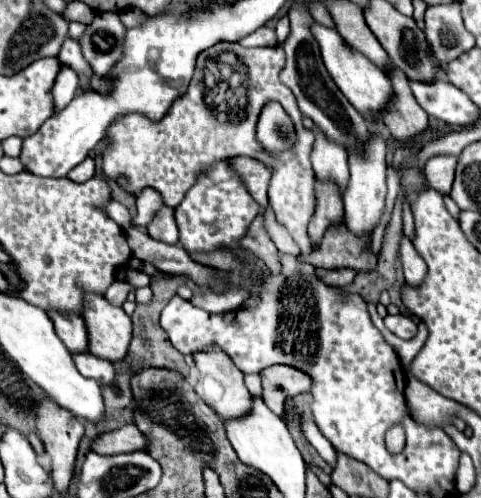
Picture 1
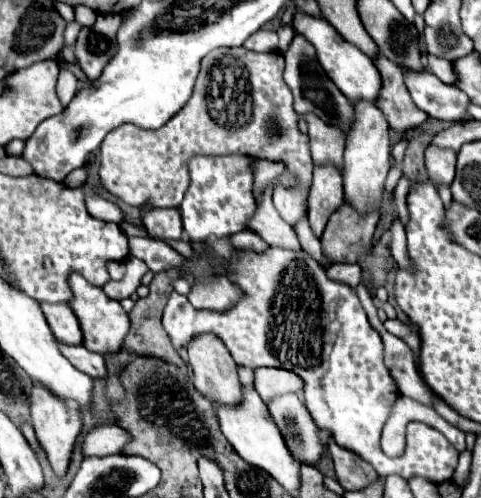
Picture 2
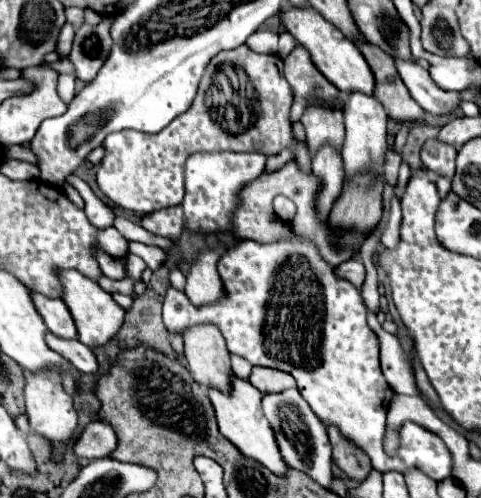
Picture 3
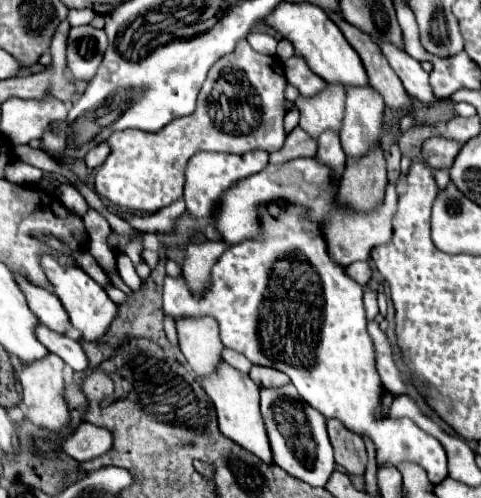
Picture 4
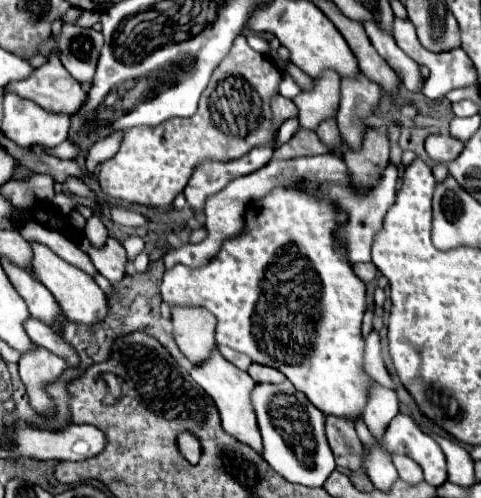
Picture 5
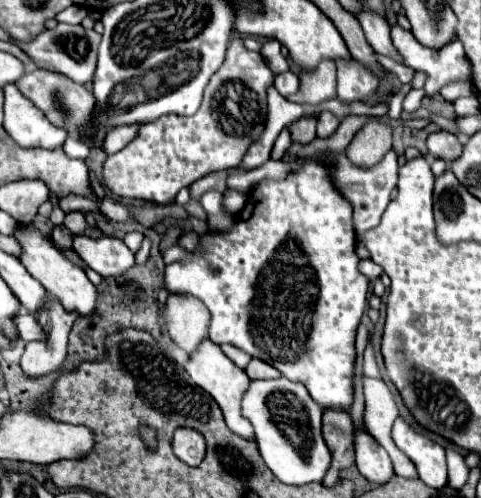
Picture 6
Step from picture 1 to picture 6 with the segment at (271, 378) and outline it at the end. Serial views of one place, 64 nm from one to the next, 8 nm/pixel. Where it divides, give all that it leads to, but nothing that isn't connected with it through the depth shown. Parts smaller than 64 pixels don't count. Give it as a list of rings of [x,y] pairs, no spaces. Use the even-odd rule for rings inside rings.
[[[252,358],[252,362],[246,366],[246,374],[252,378],[252,380],[268,380],[268,378],[280,378],[282,374],[276,370],[276,368],[272,368],[270,364],[266,364],[266,362],[262,362],[262,360],[254,360]]]

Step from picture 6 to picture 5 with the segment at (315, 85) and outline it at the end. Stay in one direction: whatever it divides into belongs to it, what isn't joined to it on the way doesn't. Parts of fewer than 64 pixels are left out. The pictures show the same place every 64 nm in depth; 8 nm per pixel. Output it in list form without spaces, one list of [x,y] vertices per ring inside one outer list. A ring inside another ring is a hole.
[[[324,72],[324,76],[316,78],[316,88],[298,94],[294,104],[298,106],[300,126],[306,130],[316,130],[324,120],[336,120],[340,108],[340,76],[336,72]]]

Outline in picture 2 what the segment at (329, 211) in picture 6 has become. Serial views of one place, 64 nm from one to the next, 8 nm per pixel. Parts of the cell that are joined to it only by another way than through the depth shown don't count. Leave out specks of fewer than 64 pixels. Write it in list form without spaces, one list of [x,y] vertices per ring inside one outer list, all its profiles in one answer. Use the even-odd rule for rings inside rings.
[[[270,248],[264,254],[254,252],[240,252],[238,256],[230,258],[228,264],[228,278],[244,290],[244,298],[224,312],[212,312],[212,310],[196,310],[186,296],[172,292],[168,298],[168,304],[164,308],[164,330],[168,332],[172,346],[176,350],[188,348],[194,336],[202,336],[212,332],[214,336],[220,336],[228,352],[232,354],[234,362],[238,366],[246,366],[250,370],[256,370],[260,366],[276,366],[296,372],[304,380],[304,400],[306,408],[312,414],[316,426],[336,440],[336,444],[342,444],[342,448],[348,448],[350,452],[356,452],[362,460],[370,462],[378,476],[386,478],[390,474],[398,474],[404,480],[412,480],[416,476],[426,478],[430,482],[448,482],[458,466],[458,450],[446,440],[446,436],[432,426],[424,422],[410,422],[406,428],[406,452],[400,458],[388,458],[380,450],[380,434],[386,424],[386,420],[392,414],[392,404],[396,402],[398,384],[392,380],[386,364],[384,364],[384,346],[380,340],[380,334],[368,324],[366,312],[356,296],[356,292],[348,284],[340,284],[334,280],[328,280],[324,274],[324,268],[304,250],[292,252],[282,248]]]

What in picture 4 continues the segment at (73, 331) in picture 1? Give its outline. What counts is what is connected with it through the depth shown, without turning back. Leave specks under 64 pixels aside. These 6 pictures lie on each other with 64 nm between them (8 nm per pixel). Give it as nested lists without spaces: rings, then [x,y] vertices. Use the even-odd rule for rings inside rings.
[[[14,274],[14,276],[16,276],[26,300],[28,300],[28,306],[38,316],[40,324],[44,324],[46,328],[50,328],[58,334],[66,334],[72,324],[70,324],[70,318],[68,318],[64,306],[60,304],[60,298],[56,294],[46,292],[44,288],[38,288],[38,286],[30,284],[20,274]]]

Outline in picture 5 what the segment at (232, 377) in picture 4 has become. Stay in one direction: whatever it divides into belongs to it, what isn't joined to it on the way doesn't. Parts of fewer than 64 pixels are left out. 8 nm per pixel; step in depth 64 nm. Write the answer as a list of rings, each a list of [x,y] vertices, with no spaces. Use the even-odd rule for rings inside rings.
[[[216,350],[216,352],[212,352],[212,356],[204,364],[194,366],[190,370],[190,376],[214,400],[214,404],[216,404],[216,408],[220,412],[220,420],[222,420],[224,432],[230,434],[230,436],[234,436],[242,444],[248,444],[254,452],[262,454],[264,446],[262,446],[258,424],[256,424],[256,412],[252,412],[252,388],[256,386],[256,382],[248,376],[248,372],[244,372],[244,370],[236,368],[234,364],[230,364],[228,360],[224,360],[220,356],[220,352]]]

